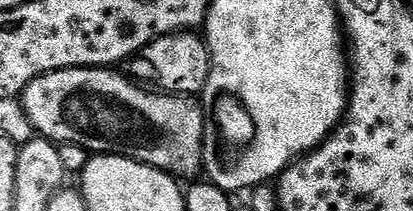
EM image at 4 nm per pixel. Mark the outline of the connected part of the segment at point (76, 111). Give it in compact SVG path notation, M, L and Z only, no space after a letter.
M80 67L58 69L33 78L21 90L21 104L25 115L31 120L32 130L40 138L52 143L80 145L84 151L95 155L132 157L142 165L152 165L172 175L191 173L195 168L200 168L205 144L205 117L196 98L156 91L136 83L130 76L122 77L115 71L111 67Z

